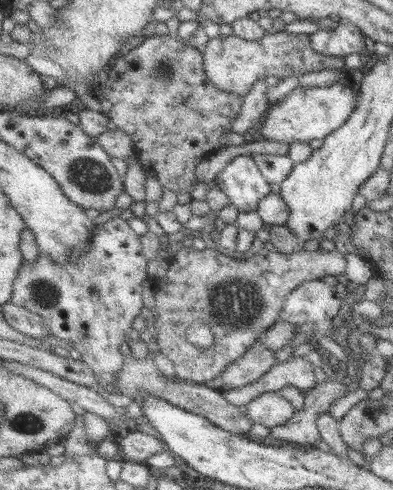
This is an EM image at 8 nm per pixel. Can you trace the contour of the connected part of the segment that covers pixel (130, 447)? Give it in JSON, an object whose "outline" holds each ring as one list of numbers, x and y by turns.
{"outline":[[139,430,121,437,119,443,121,446,121,457,138,463,143,460,147,461,155,454,168,449,162,439,159,440]]}

